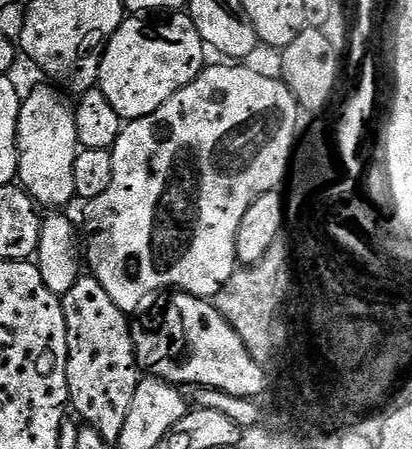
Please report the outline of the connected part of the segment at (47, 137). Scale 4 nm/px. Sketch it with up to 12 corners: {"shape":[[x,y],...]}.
{"shape":[[23,96],[17,184],[46,211],[75,200],[75,106]]}

